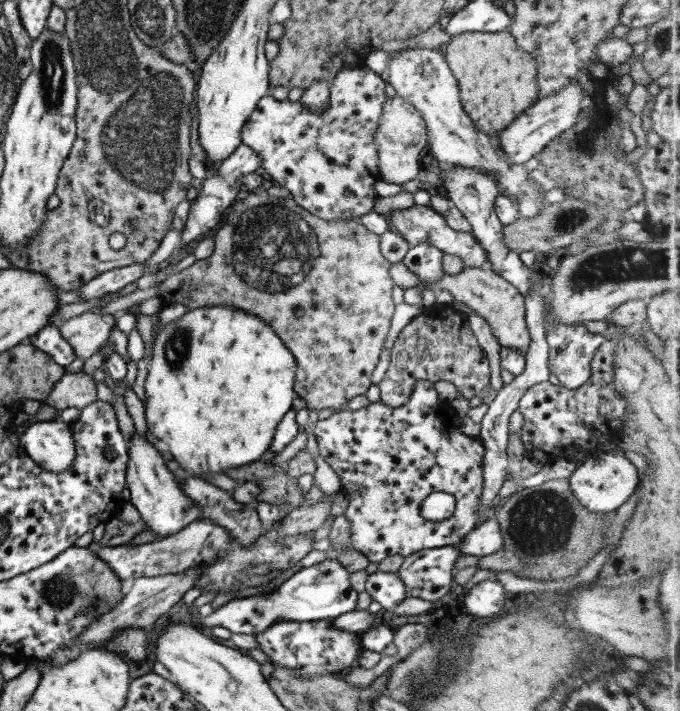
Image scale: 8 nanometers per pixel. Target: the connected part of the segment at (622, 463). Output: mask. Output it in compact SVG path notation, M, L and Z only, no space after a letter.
M622 449L613 451L591 452L585 460L577 463L568 477L568 489L579 501L579 504L589 512L611 512L619 508L631 496L638 486L638 471L636 466L626 457Z

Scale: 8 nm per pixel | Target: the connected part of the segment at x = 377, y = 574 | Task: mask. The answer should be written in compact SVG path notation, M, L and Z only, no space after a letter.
M378 569L367 575L364 590L371 600L380 604L382 610L387 613L406 597L404 582L396 573L387 573Z

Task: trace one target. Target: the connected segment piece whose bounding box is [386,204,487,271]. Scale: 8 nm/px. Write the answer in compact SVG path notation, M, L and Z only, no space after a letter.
M413 204L407 209L393 209L391 217L386 218L390 230L395 231L401 238L405 239L405 243L409 247L419 245L419 243L429 244L437 248L442 255L453 255L459 258L463 263L464 269L474 270L482 269L487 266L487 254L485 250L479 246L471 233L451 230L445 222L444 215L437 214L428 206Z

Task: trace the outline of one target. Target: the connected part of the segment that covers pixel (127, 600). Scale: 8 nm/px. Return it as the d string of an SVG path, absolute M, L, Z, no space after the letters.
M203 564L192 569L185 569L184 572L158 577L137 578L129 588L127 594L123 595L118 604L113 609L103 613L96 621L88 624L74 640L74 644L101 644L104 640L114 638L116 632L124 628L142 628L142 626L151 627L158 616L163 615L171 606L177 604L177 601L195 584L201 582L201 573L207 569L207 564Z

